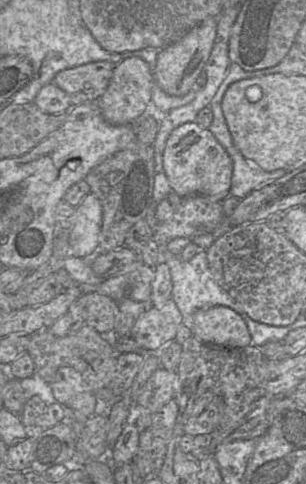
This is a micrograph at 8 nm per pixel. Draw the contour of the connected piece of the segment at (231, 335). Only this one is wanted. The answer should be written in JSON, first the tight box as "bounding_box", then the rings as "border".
{"bounding_box":[191,306,252,348],"border":[[[226,306],[197,310],[191,330],[200,341],[228,348],[243,348],[252,344],[248,327],[235,311]]]}

